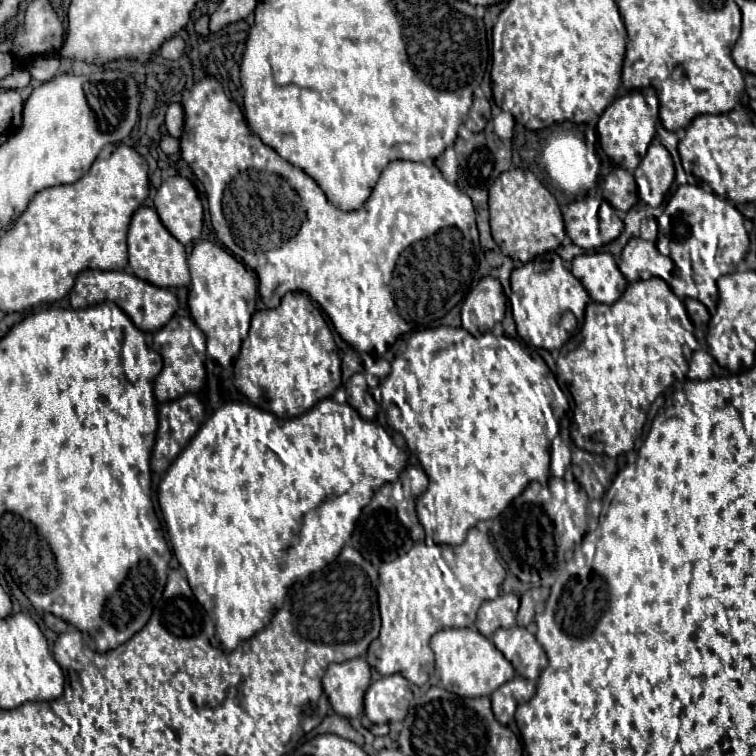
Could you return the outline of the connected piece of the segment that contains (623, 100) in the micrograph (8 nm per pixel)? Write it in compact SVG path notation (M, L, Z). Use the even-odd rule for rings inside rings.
M640 91L625 94L617 98L599 118L597 123L598 141L609 158L613 158L619 166L633 172L641 162L647 146L651 144L656 133L656 123L659 115L659 100L656 95L646 97Z

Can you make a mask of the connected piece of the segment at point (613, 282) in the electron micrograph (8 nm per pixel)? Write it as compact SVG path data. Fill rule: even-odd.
M609 252L577 256L571 272L583 282L589 296L601 304L613 304L627 286L625 276L619 272L615 258Z

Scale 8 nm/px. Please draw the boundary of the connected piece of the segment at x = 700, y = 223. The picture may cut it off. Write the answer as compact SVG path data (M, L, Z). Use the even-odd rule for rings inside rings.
M685 184L673 192L665 206L665 213L657 221L657 249L661 254L669 256L671 248L671 260L675 264L669 282L671 289L679 298L687 296L703 302L707 310L715 314L719 298L719 276L733 272L749 250L749 236L743 226L743 214L729 200L721 200L717 194L703 190L702 186ZM670 227L673 228L671 239L667 235Z

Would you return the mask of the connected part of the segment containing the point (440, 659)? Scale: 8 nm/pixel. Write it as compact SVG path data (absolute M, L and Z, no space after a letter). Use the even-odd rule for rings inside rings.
M475 628L441 630L431 638L431 650L435 652L435 674L439 676L441 686L465 698L489 696L493 690L515 676L511 662L507 662L503 654L493 646L493 642Z

